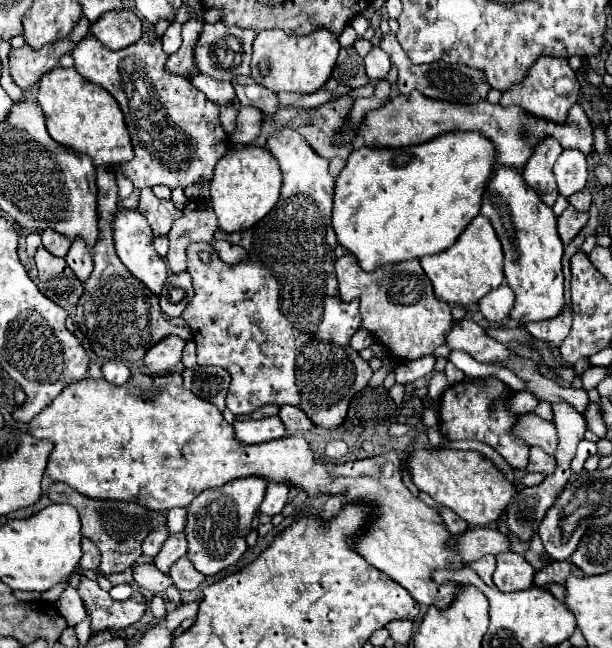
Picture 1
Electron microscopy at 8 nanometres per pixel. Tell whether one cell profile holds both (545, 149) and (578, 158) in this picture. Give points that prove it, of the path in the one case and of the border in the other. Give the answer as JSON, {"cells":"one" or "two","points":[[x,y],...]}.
{"cells":"two","points":[[559,195],[553,167],[560,154],[562,154],[563,149]]}

